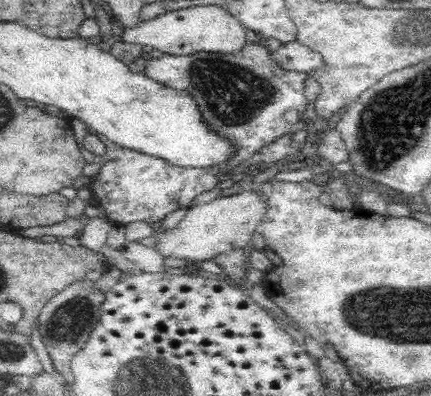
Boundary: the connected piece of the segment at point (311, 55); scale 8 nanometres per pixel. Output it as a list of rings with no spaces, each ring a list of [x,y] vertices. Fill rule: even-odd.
[[[298,40],[281,43],[273,57],[281,67],[289,71],[311,73],[325,66],[325,59],[321,53],[301,44]]]

